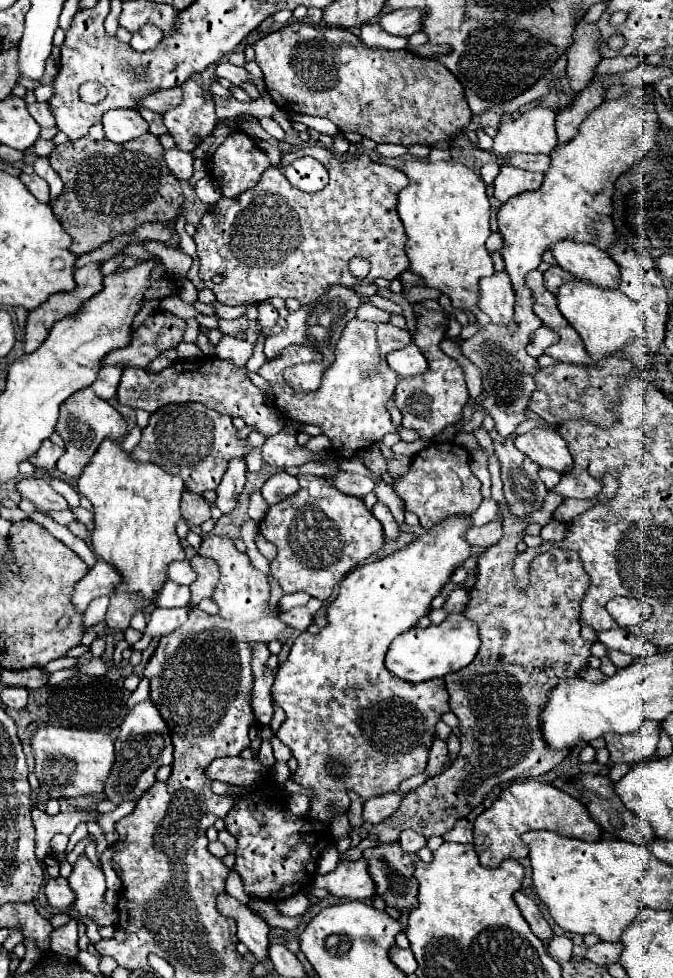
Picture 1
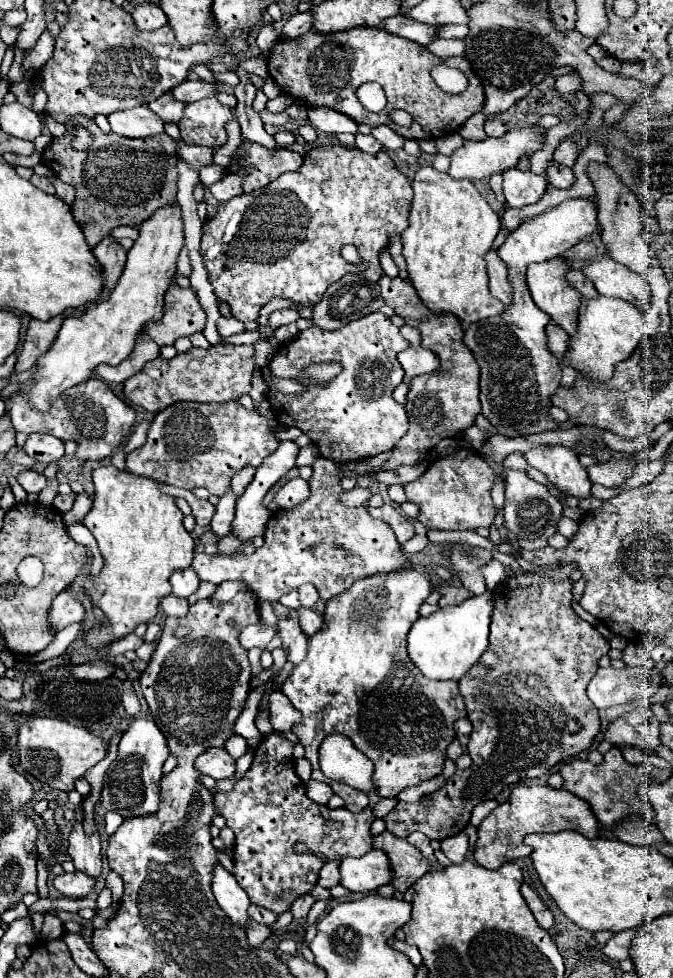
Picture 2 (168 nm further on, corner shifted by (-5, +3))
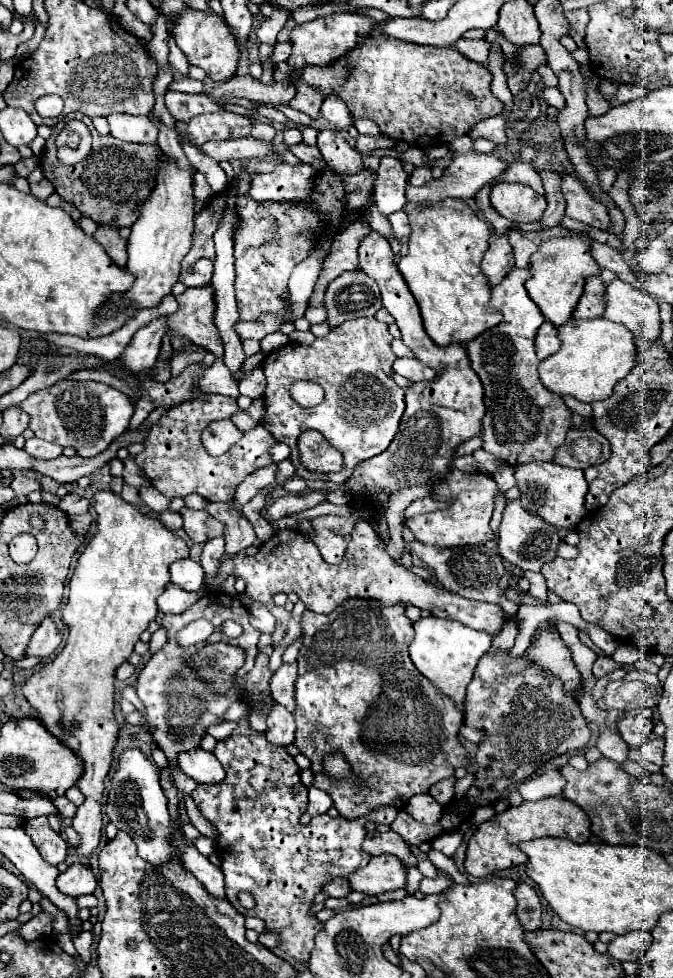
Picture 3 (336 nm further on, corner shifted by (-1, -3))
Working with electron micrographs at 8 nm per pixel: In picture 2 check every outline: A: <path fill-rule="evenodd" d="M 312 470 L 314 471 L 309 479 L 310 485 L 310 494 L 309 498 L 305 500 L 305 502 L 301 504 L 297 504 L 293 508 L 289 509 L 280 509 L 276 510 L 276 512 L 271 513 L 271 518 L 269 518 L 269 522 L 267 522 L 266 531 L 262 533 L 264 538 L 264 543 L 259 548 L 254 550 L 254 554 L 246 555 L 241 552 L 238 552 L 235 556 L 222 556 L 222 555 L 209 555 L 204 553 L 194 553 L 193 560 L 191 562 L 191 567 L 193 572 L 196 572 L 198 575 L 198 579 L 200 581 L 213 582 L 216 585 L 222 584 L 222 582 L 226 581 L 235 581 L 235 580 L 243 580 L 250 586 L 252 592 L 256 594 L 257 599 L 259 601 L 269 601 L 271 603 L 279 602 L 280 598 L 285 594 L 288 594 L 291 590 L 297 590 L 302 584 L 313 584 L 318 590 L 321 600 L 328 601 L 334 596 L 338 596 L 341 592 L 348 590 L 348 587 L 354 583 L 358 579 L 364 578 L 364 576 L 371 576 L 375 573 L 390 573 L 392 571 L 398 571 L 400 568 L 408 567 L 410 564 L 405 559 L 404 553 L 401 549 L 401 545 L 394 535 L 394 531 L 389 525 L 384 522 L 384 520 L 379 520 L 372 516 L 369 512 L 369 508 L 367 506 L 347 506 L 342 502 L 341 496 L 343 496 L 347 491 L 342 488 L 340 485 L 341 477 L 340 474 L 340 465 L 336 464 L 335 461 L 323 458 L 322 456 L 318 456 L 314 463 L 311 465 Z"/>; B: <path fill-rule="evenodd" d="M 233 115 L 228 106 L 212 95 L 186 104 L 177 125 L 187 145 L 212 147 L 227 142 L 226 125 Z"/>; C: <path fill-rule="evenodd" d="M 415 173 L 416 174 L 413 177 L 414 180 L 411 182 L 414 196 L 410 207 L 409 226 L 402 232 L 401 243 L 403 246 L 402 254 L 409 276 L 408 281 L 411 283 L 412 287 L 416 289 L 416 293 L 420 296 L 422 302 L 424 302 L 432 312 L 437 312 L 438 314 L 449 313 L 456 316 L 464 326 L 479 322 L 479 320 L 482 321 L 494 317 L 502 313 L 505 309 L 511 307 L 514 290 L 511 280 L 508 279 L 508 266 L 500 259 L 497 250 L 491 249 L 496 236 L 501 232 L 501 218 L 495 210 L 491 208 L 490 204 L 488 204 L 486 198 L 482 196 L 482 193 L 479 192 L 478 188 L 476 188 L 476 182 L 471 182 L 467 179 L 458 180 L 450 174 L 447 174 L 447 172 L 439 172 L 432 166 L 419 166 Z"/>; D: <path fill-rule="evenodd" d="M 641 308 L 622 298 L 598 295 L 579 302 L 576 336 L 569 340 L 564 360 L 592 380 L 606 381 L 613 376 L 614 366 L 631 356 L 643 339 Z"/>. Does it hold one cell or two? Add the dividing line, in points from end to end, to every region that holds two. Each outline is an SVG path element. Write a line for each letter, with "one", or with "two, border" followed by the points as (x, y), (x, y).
A: one
B: one
C: two, border (491, 249), (484, 257), (488, 288), (505, 308)
D: one

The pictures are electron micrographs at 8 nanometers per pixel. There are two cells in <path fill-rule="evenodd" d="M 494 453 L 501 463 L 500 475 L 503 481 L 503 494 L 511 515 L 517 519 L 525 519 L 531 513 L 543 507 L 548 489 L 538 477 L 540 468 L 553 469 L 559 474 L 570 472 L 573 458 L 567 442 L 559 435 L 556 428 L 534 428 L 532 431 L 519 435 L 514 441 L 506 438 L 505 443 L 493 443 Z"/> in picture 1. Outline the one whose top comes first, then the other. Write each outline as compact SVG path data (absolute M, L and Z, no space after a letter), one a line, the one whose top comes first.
M534 428L514 440L515 447L532 459L539 468L553 469L559 474L570 472L573 458L567 442L556 428Z
M506 438L503 444L493 444L494 453L501 463L500 475L501 481L503 481L502 489L508 509L510 509L511 515L517 517L517 519L525 519L525 517L529 517L531 513L543 507L543 500L548 494L547 487L545 487L544 483L538 477L540 468L536 463L533 463L532 459L528 459L527 455L521 453L521 451L515 447L514 441L510 438Z

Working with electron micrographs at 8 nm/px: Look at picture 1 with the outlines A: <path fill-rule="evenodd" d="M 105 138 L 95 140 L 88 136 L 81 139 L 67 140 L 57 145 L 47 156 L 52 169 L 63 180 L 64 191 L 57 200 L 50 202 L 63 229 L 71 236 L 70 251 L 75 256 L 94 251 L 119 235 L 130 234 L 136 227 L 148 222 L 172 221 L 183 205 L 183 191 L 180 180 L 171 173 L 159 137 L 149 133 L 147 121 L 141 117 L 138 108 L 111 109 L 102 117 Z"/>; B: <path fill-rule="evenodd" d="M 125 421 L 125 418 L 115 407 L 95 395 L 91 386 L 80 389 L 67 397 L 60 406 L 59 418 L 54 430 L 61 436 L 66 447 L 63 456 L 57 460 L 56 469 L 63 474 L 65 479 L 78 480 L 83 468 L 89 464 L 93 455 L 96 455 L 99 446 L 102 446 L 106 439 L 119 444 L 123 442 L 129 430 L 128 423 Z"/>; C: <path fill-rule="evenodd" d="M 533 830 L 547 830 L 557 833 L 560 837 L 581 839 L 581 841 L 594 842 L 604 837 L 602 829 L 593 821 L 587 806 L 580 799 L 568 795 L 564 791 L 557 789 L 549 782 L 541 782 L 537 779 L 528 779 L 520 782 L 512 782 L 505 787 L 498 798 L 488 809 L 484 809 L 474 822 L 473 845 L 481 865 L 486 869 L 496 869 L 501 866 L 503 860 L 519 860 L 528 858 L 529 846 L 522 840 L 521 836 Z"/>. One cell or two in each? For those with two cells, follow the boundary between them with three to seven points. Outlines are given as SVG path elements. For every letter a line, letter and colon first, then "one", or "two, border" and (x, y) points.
A: two, border (148, 132), (141, 134), (137, 138), (119, 143), (105, 138)
B: one
C: one

